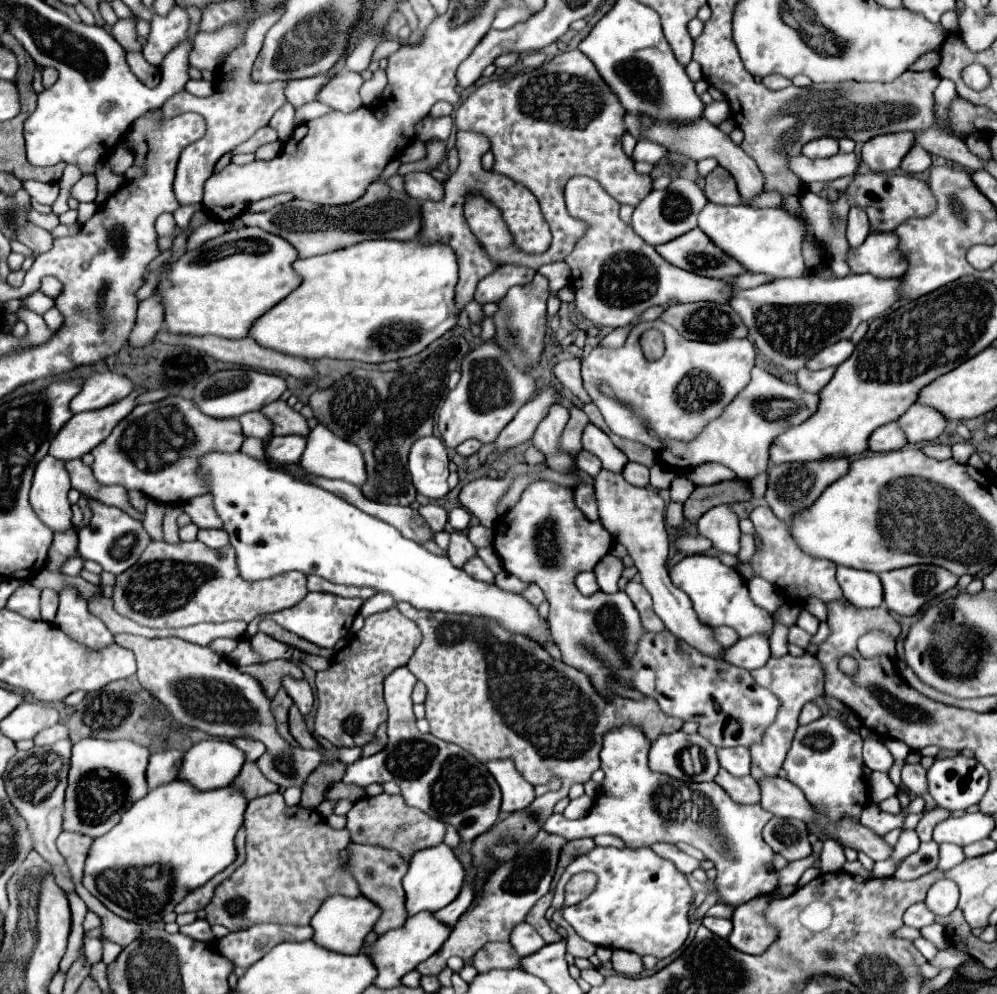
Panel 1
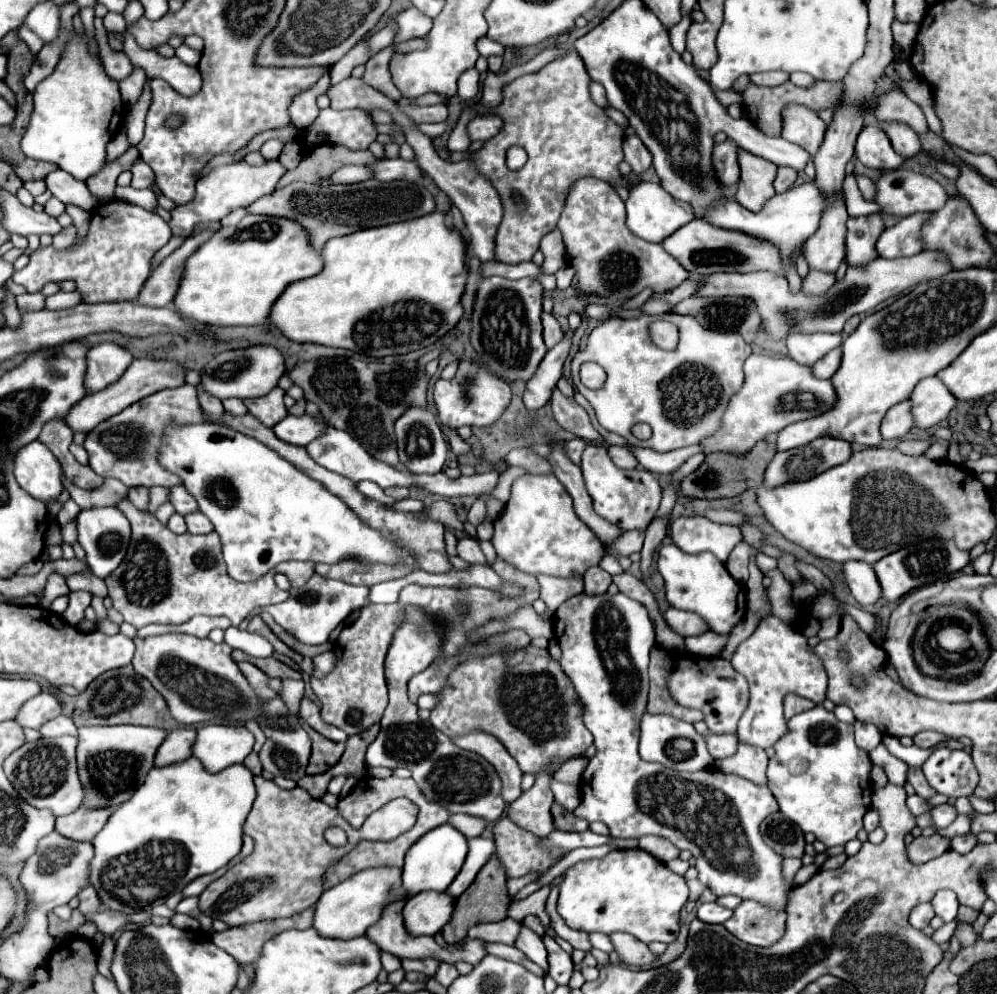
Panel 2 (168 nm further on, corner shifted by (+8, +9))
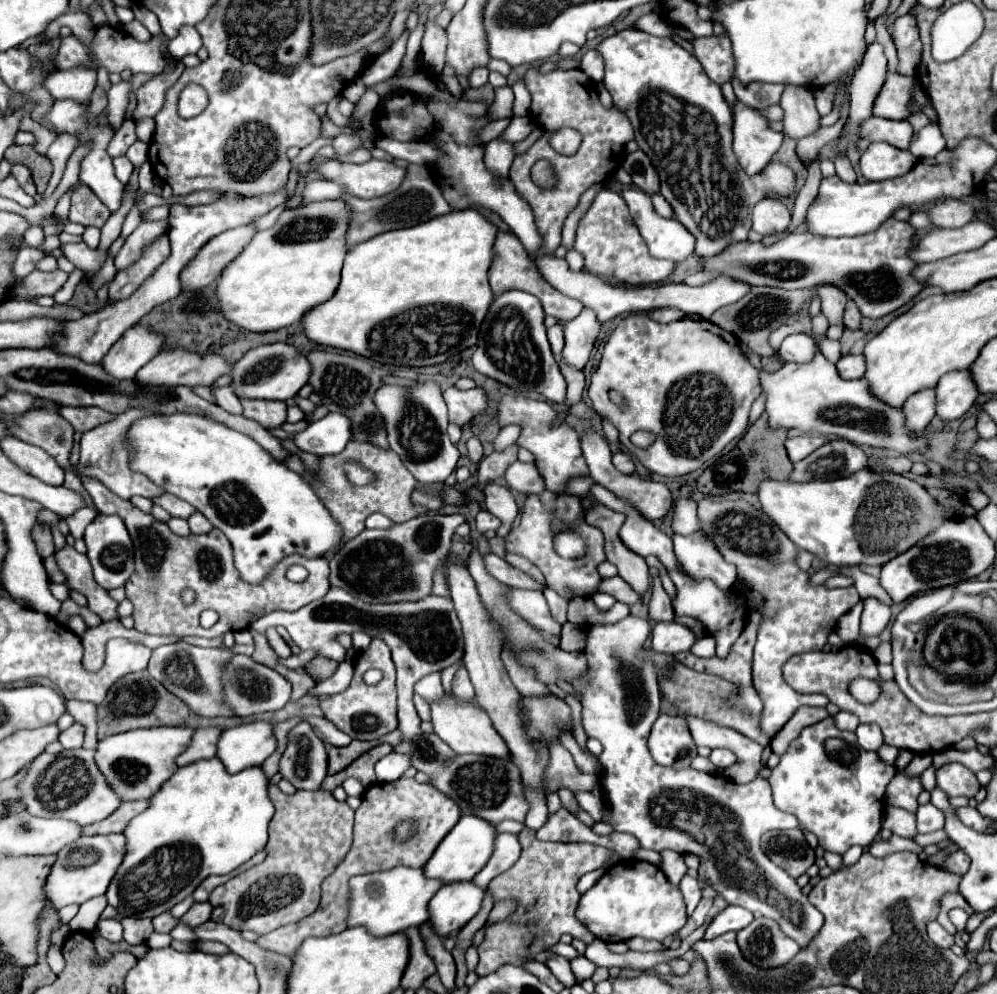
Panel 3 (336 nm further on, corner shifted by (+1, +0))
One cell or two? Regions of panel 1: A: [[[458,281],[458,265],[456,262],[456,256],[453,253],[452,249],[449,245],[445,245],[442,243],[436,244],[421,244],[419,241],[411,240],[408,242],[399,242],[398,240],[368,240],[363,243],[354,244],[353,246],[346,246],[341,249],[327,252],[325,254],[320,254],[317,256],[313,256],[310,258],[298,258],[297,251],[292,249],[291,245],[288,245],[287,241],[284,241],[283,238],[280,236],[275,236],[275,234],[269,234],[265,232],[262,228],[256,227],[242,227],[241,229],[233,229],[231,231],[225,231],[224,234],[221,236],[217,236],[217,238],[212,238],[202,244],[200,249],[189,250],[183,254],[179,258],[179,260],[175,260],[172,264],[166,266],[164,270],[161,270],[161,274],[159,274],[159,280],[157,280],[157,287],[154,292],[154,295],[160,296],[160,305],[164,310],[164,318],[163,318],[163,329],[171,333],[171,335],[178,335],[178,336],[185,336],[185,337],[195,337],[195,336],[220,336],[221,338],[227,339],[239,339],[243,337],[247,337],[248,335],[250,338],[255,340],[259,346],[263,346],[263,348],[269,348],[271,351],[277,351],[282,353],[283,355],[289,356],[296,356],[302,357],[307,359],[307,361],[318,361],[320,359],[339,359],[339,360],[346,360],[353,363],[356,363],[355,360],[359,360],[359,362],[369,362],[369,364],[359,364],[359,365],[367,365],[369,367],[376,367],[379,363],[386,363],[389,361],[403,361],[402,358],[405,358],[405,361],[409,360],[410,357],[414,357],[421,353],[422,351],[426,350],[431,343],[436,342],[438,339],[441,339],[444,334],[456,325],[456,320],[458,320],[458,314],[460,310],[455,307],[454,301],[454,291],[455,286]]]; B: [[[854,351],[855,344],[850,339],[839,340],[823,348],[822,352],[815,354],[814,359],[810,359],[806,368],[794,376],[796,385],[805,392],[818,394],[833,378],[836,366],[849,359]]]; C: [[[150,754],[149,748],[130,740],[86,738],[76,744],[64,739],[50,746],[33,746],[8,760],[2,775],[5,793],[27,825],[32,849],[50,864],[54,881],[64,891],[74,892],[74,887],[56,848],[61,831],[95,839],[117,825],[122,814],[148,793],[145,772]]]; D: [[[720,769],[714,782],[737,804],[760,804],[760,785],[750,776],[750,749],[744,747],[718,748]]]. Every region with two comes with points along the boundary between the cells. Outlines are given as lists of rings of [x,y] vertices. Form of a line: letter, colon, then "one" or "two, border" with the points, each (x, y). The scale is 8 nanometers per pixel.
A: two, border (298, 258), (291, 267), (300, 281), (250, 325), (248, 334)
B: two, border (835, 367), (829, 366), (816, 370), (806, 368)
C: two, border (73, 744), (69, 756), (66, 787), (63, 793), (62, 830)
D: two, border (720, 768), (723, 767), (736, 776), (749, 775)

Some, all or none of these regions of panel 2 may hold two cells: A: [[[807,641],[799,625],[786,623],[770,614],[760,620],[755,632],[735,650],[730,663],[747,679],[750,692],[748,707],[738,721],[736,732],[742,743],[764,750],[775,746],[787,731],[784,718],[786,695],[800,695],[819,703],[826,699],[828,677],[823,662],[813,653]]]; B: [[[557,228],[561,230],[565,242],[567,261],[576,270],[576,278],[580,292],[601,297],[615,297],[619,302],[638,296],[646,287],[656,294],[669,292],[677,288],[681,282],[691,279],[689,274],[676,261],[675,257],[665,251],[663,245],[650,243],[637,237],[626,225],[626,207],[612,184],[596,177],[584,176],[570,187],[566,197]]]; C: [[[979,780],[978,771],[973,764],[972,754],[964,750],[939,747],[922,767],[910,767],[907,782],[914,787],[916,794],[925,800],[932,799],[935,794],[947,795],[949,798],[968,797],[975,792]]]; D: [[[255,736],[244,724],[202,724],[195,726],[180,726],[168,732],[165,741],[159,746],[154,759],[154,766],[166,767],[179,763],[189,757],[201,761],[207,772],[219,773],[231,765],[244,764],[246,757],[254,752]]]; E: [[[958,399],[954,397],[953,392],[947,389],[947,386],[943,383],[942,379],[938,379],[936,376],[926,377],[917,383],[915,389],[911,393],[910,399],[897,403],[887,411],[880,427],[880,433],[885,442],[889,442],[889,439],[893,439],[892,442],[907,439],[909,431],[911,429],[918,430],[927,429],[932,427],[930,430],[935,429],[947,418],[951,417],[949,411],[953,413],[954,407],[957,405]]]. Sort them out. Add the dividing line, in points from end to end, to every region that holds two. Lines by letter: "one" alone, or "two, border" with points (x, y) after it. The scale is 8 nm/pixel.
A: one
B: one
C: two, border (922, 767), (922, 772), (928, 784), (937, 793)
D: two, border (196, 727), (196, 739), (192, 744), (192, 756)
E: two, border (910, 399), (912, 414), (915, 428)

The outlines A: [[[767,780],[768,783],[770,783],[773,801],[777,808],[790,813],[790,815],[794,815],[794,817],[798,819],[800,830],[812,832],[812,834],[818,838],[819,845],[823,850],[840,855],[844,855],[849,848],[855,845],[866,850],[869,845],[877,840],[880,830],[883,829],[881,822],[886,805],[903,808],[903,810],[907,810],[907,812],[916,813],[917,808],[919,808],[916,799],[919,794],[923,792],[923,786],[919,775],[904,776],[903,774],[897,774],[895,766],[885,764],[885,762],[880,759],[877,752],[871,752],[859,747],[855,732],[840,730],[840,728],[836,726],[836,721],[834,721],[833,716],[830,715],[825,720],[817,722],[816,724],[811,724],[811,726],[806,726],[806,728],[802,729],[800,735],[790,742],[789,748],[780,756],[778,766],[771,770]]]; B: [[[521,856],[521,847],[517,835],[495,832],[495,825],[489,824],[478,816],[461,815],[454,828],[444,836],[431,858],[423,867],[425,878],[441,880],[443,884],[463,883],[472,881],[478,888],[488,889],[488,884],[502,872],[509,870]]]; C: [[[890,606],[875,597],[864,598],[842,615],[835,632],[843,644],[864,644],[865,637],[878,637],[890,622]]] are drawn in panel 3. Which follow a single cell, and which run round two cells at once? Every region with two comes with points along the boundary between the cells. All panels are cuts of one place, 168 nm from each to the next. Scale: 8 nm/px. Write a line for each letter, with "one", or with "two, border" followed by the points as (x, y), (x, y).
A: two, border (896, 773), (884, 790), (884, 802), (886, 804)
B: two, border (497, 834), (493, 839), (489, 858), (473, 876), (472, 880)
C: two, border (863, 601), (860, 621), (857, 641)

